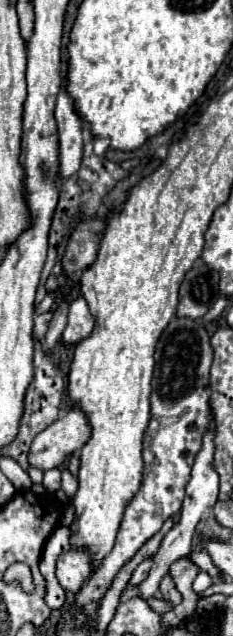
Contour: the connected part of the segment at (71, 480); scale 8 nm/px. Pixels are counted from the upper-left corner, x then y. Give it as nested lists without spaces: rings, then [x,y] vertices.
[[[62,469],[62,489],[66,491],[68,499],[74,497],[74,489],[78,489],[78,481],[68,473],[68,469]]]

